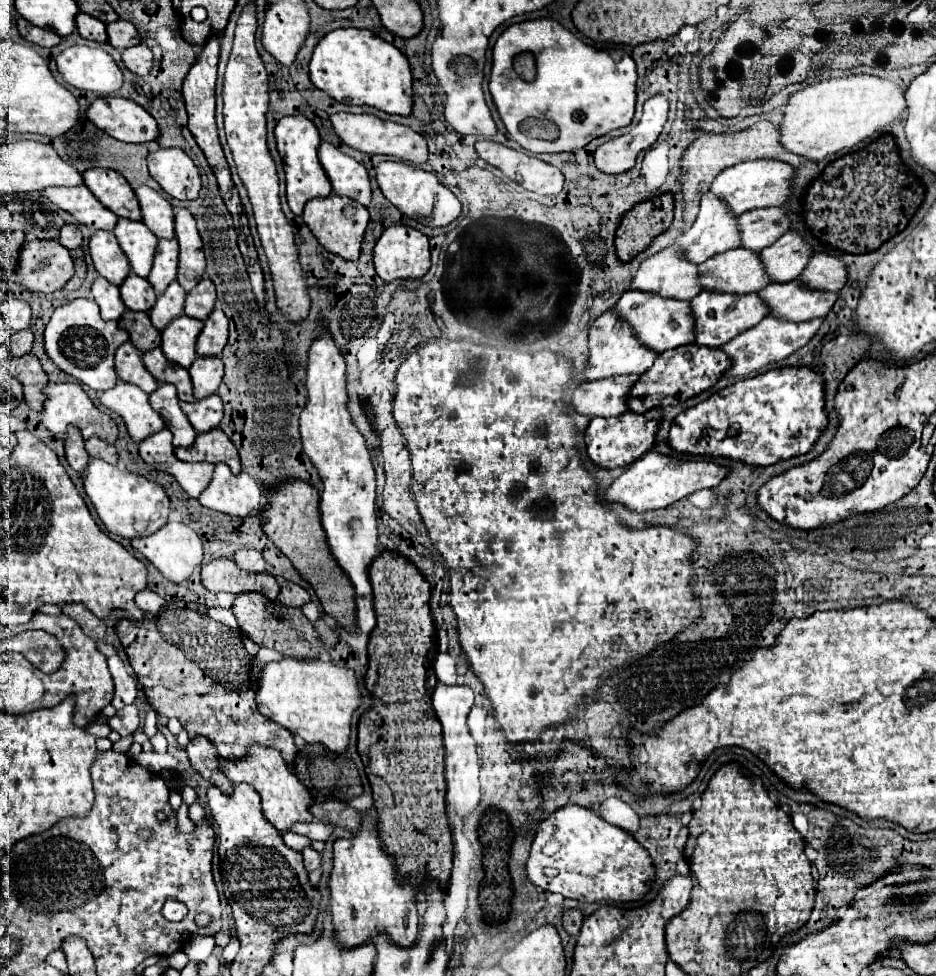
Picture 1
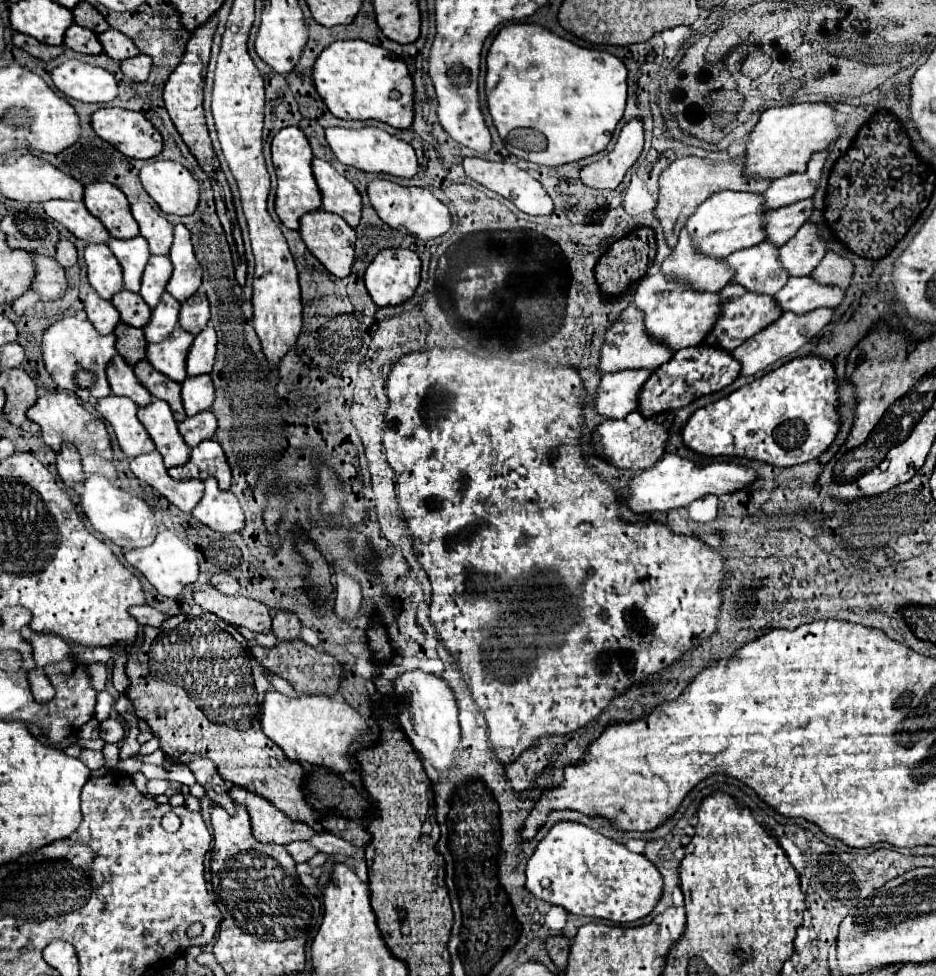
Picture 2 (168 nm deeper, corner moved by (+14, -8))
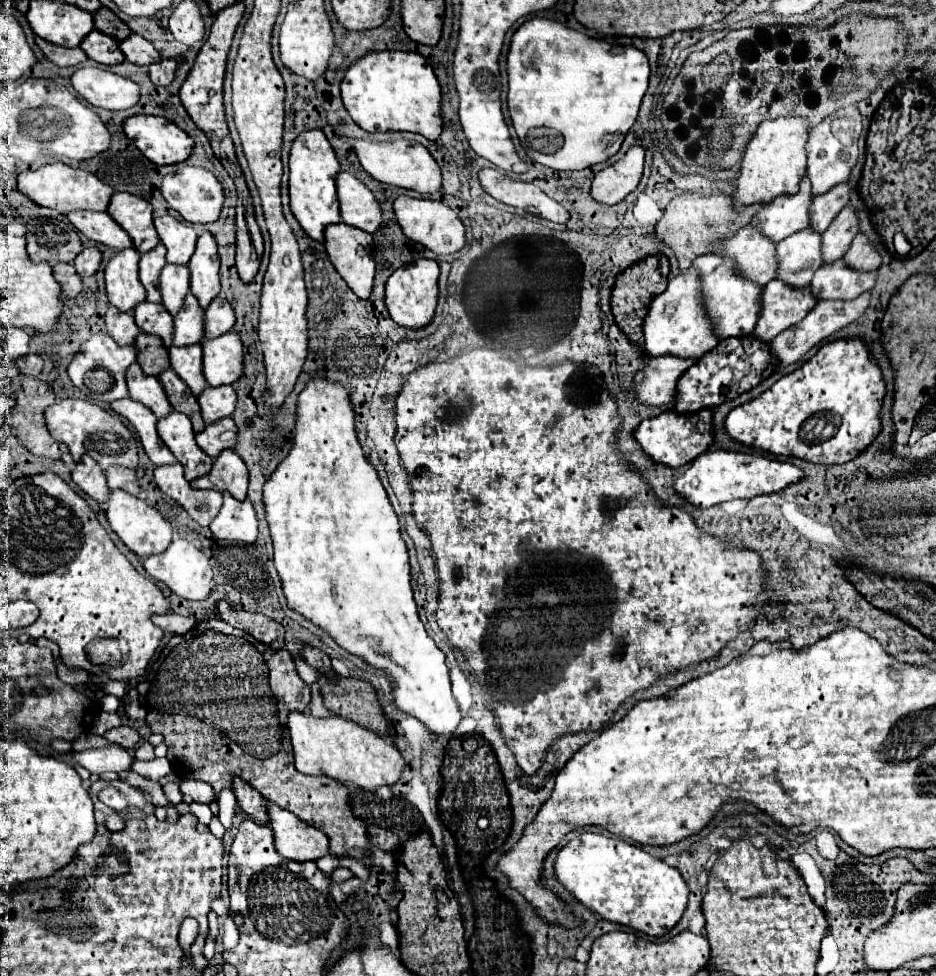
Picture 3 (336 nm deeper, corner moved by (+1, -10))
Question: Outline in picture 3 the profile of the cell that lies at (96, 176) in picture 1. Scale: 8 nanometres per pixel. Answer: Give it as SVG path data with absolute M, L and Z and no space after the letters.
M115 192L111 196L107 214L131 236L139 254L159 244L159 236L151 220L151 204L145 198L127 192Z

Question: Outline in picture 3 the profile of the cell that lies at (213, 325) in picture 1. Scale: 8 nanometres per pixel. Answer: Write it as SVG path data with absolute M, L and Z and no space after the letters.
M235 332L203 340L203 374L209 386L231 384L243 374L243 346Z

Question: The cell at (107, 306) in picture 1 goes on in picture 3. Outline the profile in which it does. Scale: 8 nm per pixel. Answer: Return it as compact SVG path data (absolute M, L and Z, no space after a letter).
M109 306L105 314L105 326L111 338L121 346L131 346L135 342L135 336L139 334L139 328L133 320L131 312L121 312L115 306Z

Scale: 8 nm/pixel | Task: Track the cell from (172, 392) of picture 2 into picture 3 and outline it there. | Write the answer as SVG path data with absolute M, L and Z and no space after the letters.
M171 368L159 374L159 382L163 384L165 394L167 394L173 410L187 414L187 416L191 418L191 422L193 422L193 430L195 430L195 432L203 430L203 428L205 428L205 422L203 422L203 418L201 418L199 404L197 404L193 392L187 388L187 384L185 384Z

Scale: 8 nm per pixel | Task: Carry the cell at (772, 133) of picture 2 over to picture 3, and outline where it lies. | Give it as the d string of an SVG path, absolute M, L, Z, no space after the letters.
M789 116L765 120L759 124L755 136L747 144L743 154L737 188L735 188L735 206L743 208L755 202L771 202L779 194L797 194L803 174L807 172L807 138L811 128L805 124L805 118Z

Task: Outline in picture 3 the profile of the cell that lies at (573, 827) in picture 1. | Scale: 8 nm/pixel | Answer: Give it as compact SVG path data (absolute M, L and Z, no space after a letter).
M585 832L559 850L553 866L559 884L583 906L603 920L635 928L649 936L663 936L669 932L687 906L689 888L679 870L619 838Z

